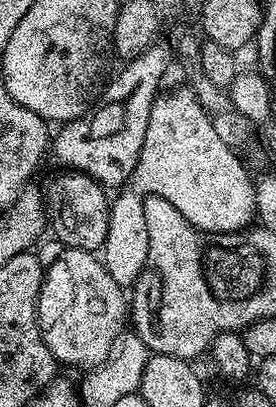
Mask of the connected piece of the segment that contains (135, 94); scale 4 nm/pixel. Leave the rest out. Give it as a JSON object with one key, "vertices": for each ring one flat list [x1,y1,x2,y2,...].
{"vertices":[[158,41,151,44,139,57,128,60,122,66,125,68,110,83,108,80,104,84,103,95,105,91,105,99,109,103,102,107,94,106,81,118,64,124,58,130,61,132,52,136,51,155,62,163,62,168,84,171,106,189,126,186,133,177,136,163,140,161,140,150,143,149,152,105,158,99,164,73,171,66,169,51,163,43]]}

